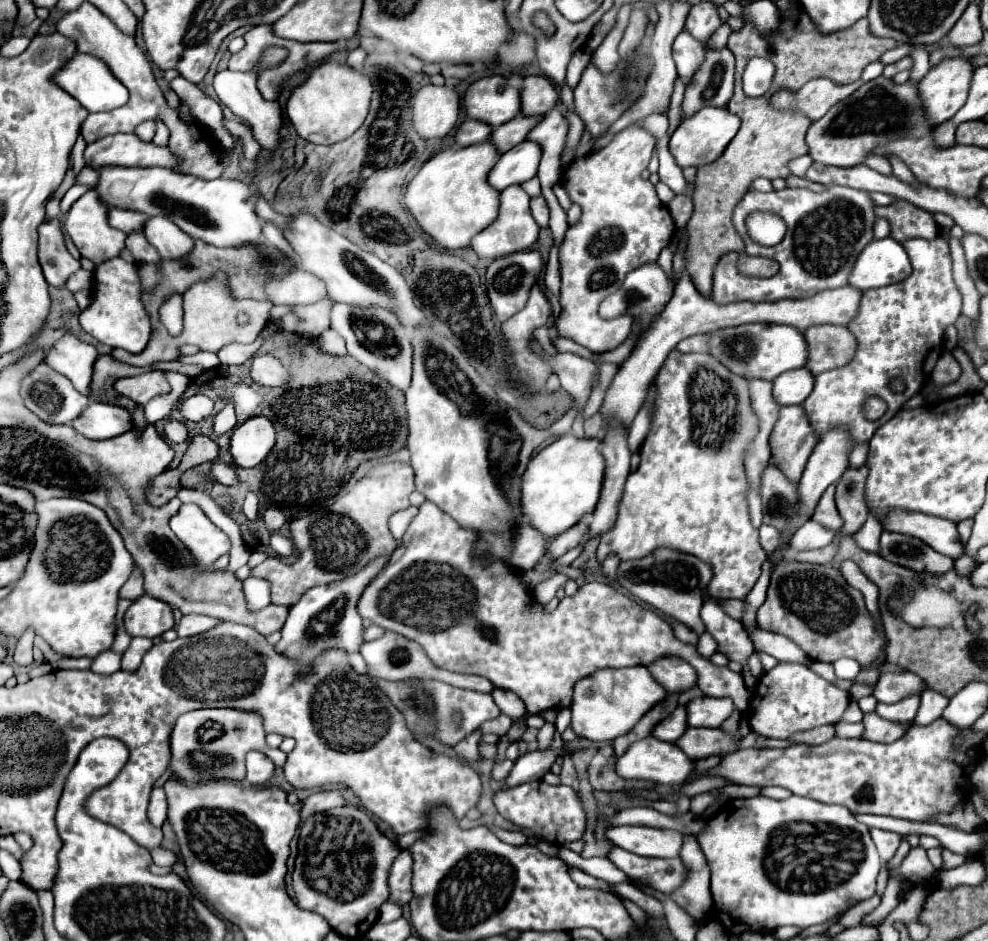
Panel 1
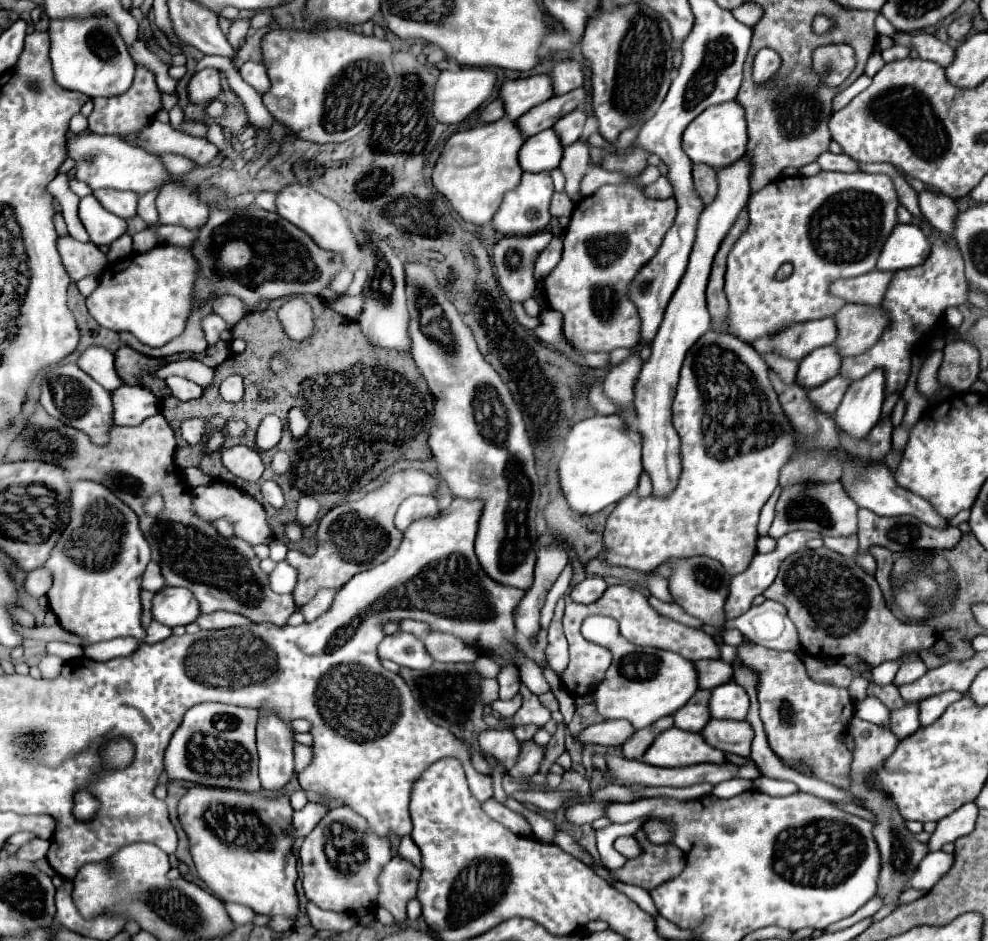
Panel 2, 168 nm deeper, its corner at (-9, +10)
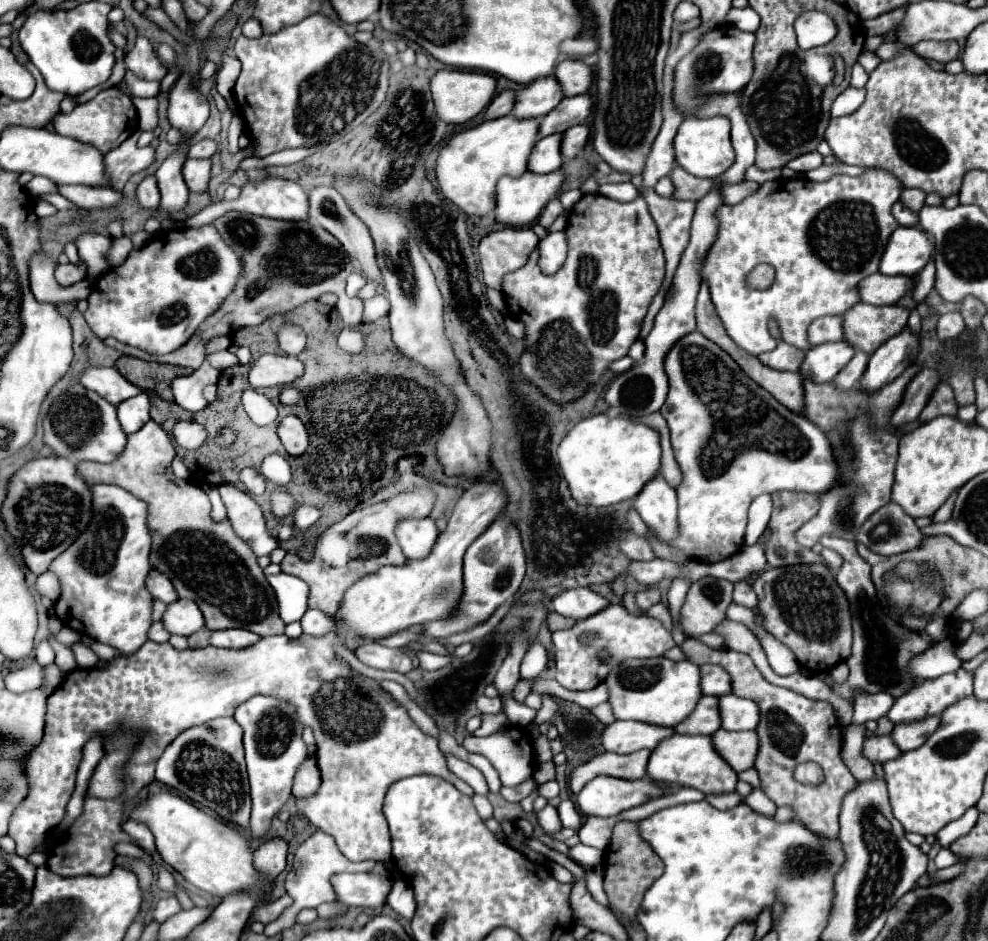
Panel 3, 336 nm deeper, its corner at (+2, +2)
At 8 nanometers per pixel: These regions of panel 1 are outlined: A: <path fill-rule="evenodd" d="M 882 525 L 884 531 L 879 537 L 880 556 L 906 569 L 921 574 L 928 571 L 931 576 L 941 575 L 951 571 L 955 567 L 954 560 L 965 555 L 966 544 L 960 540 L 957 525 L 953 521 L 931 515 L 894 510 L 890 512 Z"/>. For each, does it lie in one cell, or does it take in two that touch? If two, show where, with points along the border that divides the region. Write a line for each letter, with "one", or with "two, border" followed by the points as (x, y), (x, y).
A: two, border (884, 529), (916, 536), (937, 552), (945, 554), (953, 560)

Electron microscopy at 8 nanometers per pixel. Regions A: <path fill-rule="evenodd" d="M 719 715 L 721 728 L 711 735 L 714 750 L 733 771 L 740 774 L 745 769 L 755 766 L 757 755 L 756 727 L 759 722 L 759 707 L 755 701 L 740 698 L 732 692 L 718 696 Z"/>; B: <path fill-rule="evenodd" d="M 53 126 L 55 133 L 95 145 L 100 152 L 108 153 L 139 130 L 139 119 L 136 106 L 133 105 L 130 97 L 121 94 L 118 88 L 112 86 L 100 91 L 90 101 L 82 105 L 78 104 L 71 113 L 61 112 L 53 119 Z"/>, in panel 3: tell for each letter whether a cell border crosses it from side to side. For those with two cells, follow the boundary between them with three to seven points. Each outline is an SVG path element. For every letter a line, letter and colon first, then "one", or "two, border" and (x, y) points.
A: two, border (720, 728), (727, 730), (754, 730)
B: one

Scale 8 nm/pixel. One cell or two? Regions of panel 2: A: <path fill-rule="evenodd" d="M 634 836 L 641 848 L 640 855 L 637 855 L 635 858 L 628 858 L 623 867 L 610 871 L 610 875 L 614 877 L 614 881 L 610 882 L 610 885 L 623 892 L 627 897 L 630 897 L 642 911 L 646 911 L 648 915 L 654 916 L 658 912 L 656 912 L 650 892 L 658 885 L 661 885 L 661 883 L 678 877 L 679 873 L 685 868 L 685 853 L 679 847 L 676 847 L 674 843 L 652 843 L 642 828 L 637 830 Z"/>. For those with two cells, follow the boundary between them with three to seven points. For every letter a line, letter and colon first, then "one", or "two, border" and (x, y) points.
A: two, border (614, 880), (634, 884), (649, 892)

